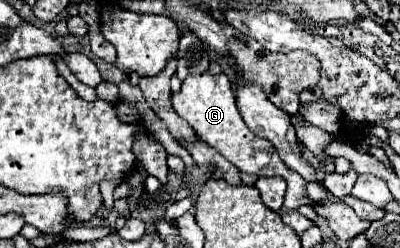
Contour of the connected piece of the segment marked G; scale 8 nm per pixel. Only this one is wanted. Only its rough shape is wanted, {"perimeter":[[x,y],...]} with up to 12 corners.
{"perimeter":[[227,74],[187,76],[175,112],[241,172],[287,180],[280,215],[305,180],[247,128]]}

